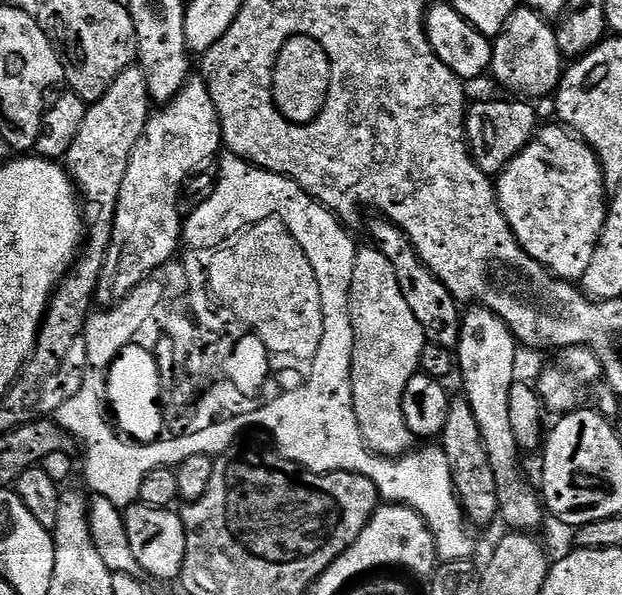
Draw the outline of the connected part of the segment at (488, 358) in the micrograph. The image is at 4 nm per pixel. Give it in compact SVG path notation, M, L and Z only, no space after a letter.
M476 306L463 313L460 340L456 343L454 355L459 371L464 371L463 395L470 402L470 410L474 410L474 418L478 418L478 430L482 430L481 442L486 446L486 454L498 482L498 516L501 521L504 519L509 524L509 529L532 534L546 520L546 509L541 497L534 488L532 493L531 486L520 473L522 449L518 446L514 430L510 426L510 386L518 380L516 348L518 349L516 337L490 309Z

